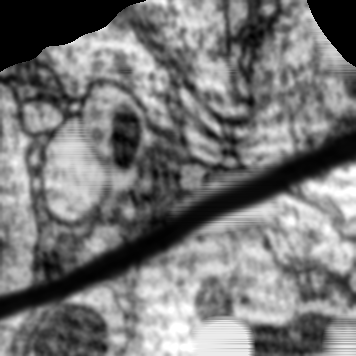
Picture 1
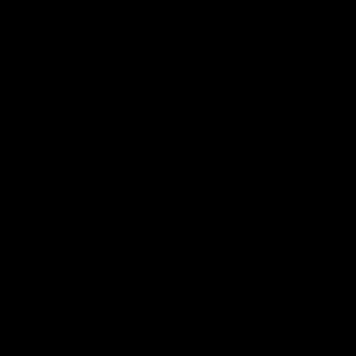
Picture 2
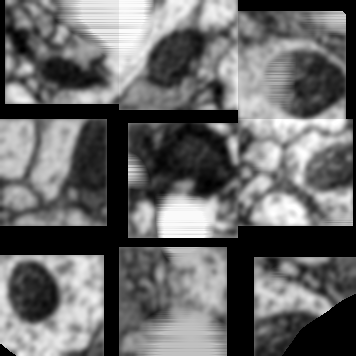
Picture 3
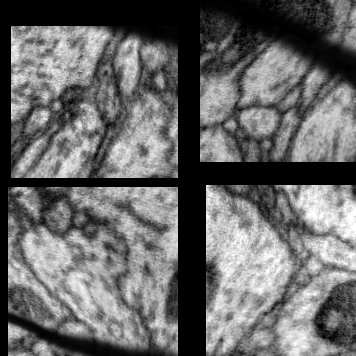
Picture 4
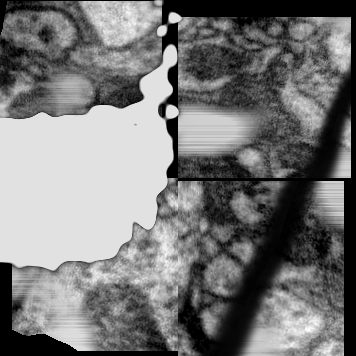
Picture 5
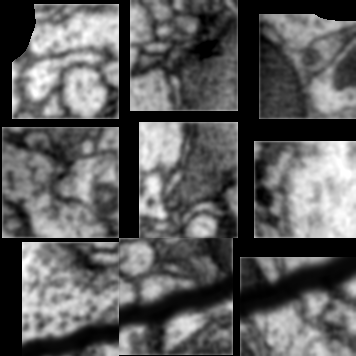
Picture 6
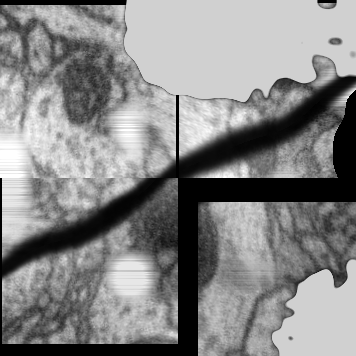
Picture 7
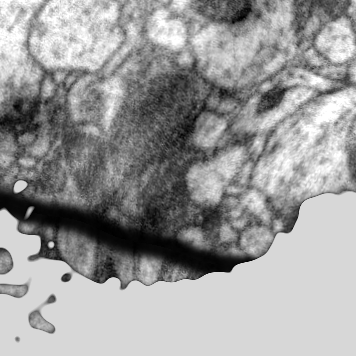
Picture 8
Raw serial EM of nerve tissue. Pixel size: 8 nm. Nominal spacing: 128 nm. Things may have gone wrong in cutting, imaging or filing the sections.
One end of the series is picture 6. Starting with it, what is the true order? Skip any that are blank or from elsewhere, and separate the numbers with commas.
6, 1, 4, 7, 3, 8, 5

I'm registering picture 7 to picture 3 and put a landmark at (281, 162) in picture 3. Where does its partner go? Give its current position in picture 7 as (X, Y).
(61, 190)

